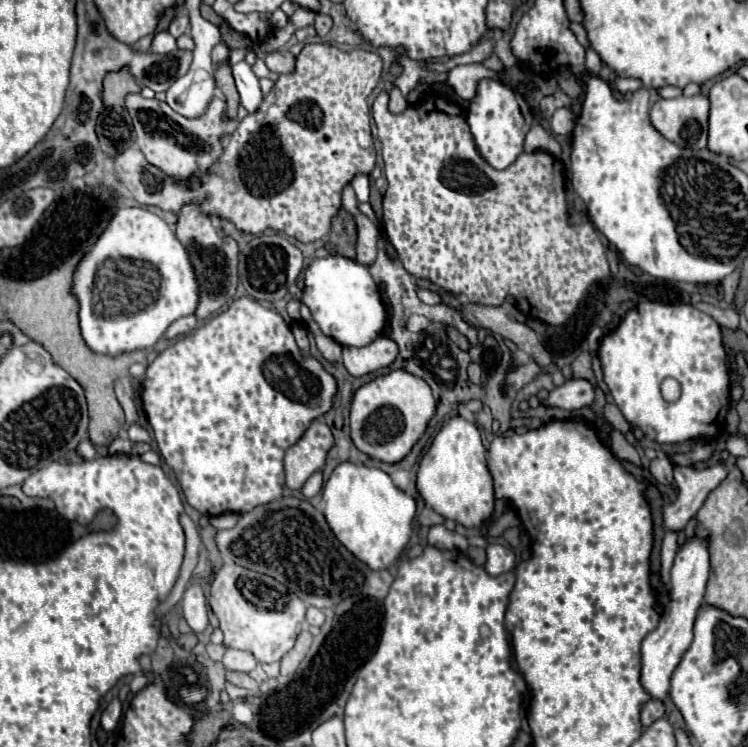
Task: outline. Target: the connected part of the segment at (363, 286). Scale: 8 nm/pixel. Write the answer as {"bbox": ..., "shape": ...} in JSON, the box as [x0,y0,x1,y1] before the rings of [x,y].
{"bbox":[302,254,386,346],"shape":[[[340,254],[312,260],[304,272],[302,302],[310,308],[322,332],[342,346],[366,346],[380,336],[386,324],[386,310],[372,274],[364,264]]]}

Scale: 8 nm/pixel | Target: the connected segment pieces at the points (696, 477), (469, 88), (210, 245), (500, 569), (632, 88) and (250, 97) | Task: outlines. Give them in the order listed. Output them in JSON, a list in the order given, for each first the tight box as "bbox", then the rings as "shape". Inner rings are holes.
[{"bbox":[662,462,728,532],"shape":[[[716,462],[708,468],[674,468],[674,480],[678,484],[678,498],[676,502],[668,504],[662,512],[664,528],[668,532],[682,532],[690,518],[700,510],[708,494],[718,488],[728,476],[728,470],[722,462]]]},{"bbox":[446,64,496,100],"shape":[[[466,64],[456,66],[448,72],[446,86],[460,98],[460,100],[472,100],[476,94],[476,82],[480,78],[496,78],[494,70],[484,68],[482,64]]]},{"bbox":[176,204,238,318],"shape":[[[192,204],[182,208],[176,236],[192,254],[192,264],[196,266],[196,274],[200,278],[200,306],[196,310],[196,316],[210,318],[234,298],[238,286],[238,244],[232,238],[226,238],[226,234],[214,226],[212,218],[202,216],[198,206]]]},{"bbox":[486,544,516,576],"shape":[[[490,544],[486,548],[486,554],[488,554],[488,560],[486,560],[486,570],[488,574],[492,576],[500,576],[504,572],[510,572],[516,568],[516,556],[510,548],[502,546],[502,544]]]},{"bbox":[614,78,644,92],"shape":[[[618,78],[616,82],[614,82],[614,88],[616,90],[620,90],[620,92],[636,92],[636,90],[640,90],[644,84],[640,82],[640,80],[636,80],[636,78]]]},{"bbox":[232,62,262,112],"shape":[[[244,62],[244,64],[234,64],[232,66],[232,76],[240,94],[240,104],[248,110],[248,112],[256,112],[260,102],[262,102],[262,92],[260,92],[260,84],[256,74],[252,72],[252,68]]]}]

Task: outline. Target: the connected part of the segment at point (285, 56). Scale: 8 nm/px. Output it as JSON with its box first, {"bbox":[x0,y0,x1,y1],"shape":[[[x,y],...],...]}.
{"bbox":[264,50,296,74],"shape":[[[272,50],[264,54],[264,62],[266,66],[276,72],[276,74],[288,74],[294,70],[294,62],[296,58],[288,52],[288,50]]]}

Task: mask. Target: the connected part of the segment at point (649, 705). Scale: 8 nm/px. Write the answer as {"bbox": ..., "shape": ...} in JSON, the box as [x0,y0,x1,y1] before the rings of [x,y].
{"bbox":[640,700,664,728],"shape":[[[648,700],[644,706],[642,706],[642,712],[640,712],[640,722],[642,722],[642,728],[648,728],[654,720],[662,718],[664,716],[664,706],[660,700]]]}

